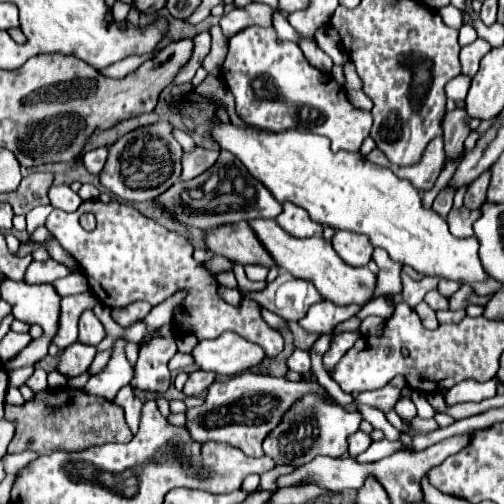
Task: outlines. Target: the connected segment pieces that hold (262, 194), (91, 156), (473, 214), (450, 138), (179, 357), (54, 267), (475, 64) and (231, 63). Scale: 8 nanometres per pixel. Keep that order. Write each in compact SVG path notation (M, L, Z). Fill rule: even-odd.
M221 152L219 160L215 166L211 166L207 172L201 176L187 180L187 182L177 182L173 184L167 192L163 192L157 202L165 206L167 212L171 212L177 220L197 226L203 232L221 226L221 224L233 224L241 220L253 220L253 218L275 218L275 214L283 212L283 206L271 198L269 190L251 174L243 164L229 152Z
M97 148L83 156L83 164L85 164L87 172L91 172L91 174L99 174L105 166L105 160L107 160L107 148Z
M465 206L451 210L447 216L447 224L453 236L457 238L469 238L473 236L473 222L479 218L479 210L469 210Z
M457 108L443 116L443 136L445 136L445 164L459 160L463 156L463 142L469 136L469 122L465 108Z
M177 352L173 358L171 358L171 362L169 362L169 370L173 372L173 376L175 374L179 374L177 370L183 370L183 368L187 368L187 366L191 366L195 360L191 358L191 356L187 356L187 354L181 354L181 352Z
M55 260L31 262L27 268L27 274L25 274L25 282L27 284L47 284L47 282L55 282L67 274L71 274L71 270Z
M477 38L473 44L463 46L463 48L461 48L461 66L463 66L461 74L467 74L469 78L473 78L473 76L477 74L477 70L479 70L481 58L483 58L489 50L491 50L491 44L485 42L483 38Z
M249 26L229 40L229 54L223 62L223 76L235 94L237 114L243 122L281 132L297 128L299 132L321 134L331 140L335 152L359 152L371 130L371 112L355 108L345 90L327 72L315 70L295 46L281 42L275 28Z

